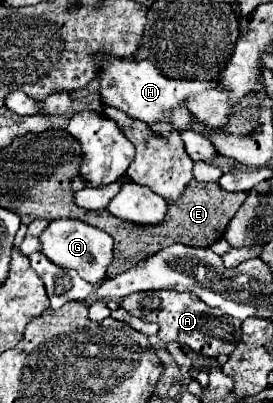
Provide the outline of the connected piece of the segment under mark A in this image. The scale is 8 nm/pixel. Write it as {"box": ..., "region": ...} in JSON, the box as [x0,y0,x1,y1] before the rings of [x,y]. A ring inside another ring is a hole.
{"box":[120,290,242,358],"region":[[[148,290],[148,292],[136,292],[130,296],[124,296],[120,302],[120,308],[130,312],[132,316],[154,322],[160,326],[158,338],[160,342],[178,342],[190,346],[194,352],[200,352],[204,356],[216,358],[220,354],[230,356],[242,336],[242,322],[234,320],[232,316],[218,318],[218,312],[200,302],[194,294],[188,292],[176,292],[176,290]]]}

